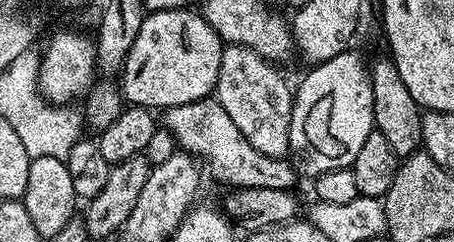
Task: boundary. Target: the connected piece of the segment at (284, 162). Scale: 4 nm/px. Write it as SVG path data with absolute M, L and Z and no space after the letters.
M214 97L202 98L189 104L170 106L165 111L166 129L171 131L178 149L195 155L204 167L211 169L215 178L228 182L228 187L244 190L245 188L277 188L278 190L294 191L301 179L300 171L294 161L286 157L274 158L265 156L241 136L241 128L233 124L229 112L221 108Z

